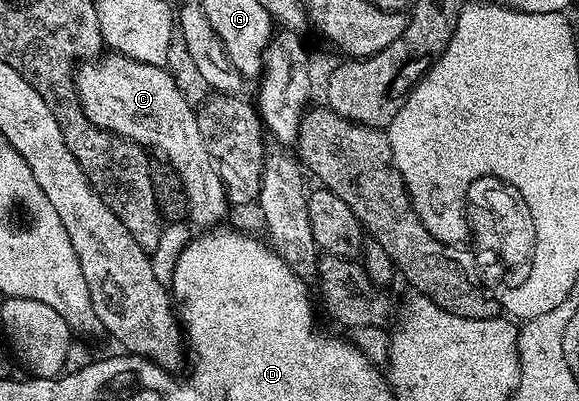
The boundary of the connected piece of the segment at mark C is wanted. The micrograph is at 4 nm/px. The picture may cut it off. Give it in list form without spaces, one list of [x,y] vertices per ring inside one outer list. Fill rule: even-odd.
[[[105,53],[100,58],[84,60],[76,68],[77,96],[83,113],[95,125],[135,141],[140,147],[158,147],[165,154],[162,155],[164,162],[172,163],[183,181],[189,202],[188,218],[194,224],[197,222],[198,228],[213,229],[231,210],[225,181],[207,149],[207,141],[203,141],[203,133],[199,133],[194,104],[189,104],[180,85],[167,72],[165,67],[156,67],[153,63]]]

